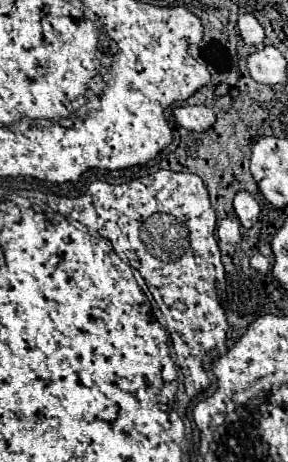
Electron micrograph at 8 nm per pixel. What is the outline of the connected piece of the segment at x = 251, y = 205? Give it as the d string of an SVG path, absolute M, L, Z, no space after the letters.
M239 191L239 193L235 195L233 207L235 207L237 219L241 221L241 225L243 225L245 229L249 229L249 227L259 219L261 207L259 207L259 203L257 203L247 191Z

